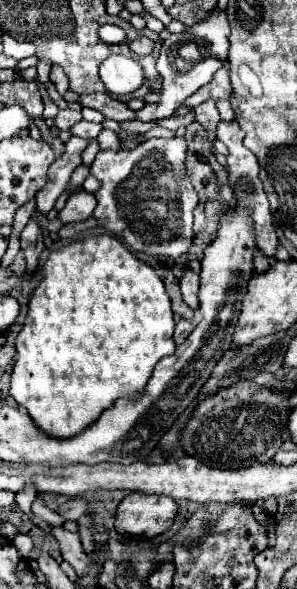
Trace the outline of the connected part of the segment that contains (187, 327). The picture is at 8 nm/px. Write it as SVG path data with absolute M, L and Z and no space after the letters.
M179 319L175 325L175 335L173 335L175 345L181 345L191 331L193 331L193 323L189 319Z

